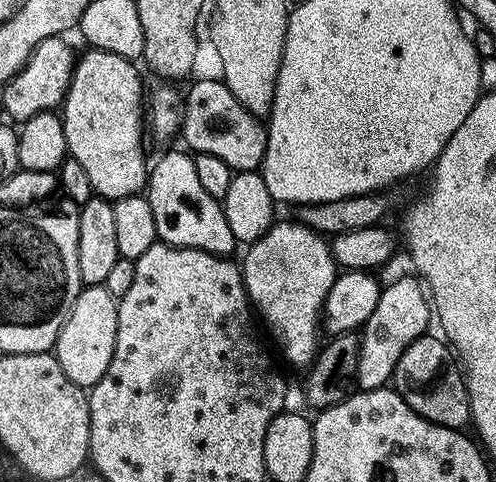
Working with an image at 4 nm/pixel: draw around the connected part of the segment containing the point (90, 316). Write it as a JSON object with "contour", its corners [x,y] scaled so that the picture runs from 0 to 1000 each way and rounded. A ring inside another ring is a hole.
{"contour":[[[169,591],[107,720],[113,747],[147,797],[181,805],[212,780],[236,705],[236,620],[208,591]]]}

